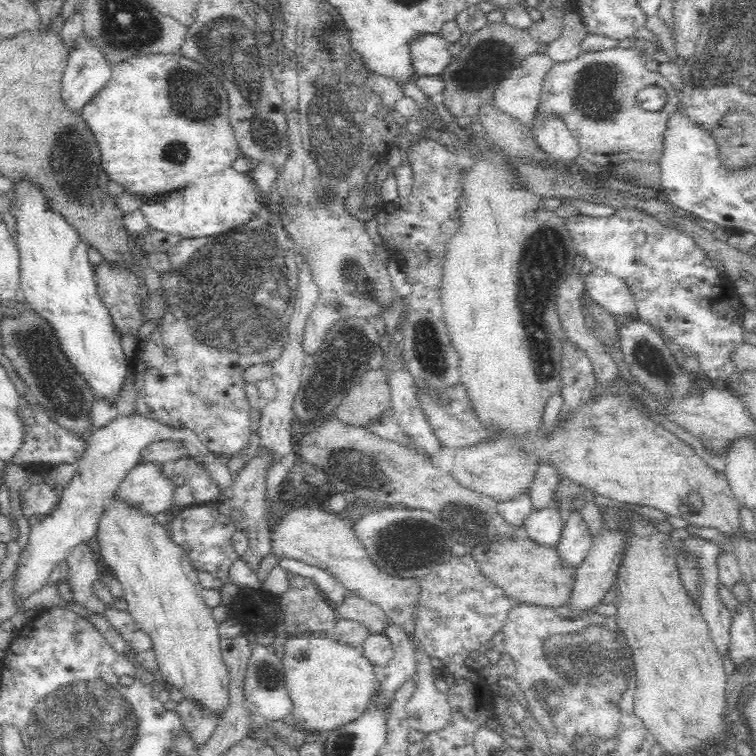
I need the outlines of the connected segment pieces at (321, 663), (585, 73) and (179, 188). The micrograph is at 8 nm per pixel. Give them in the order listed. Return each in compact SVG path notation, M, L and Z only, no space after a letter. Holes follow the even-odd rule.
M324 633L289 635L283 649L285 685L288 697L292 701L289 715L297 722L299 729L322 737L336 726L354 722L363 716L364 711L369 707L372 690L374 690L374 668L368 660L364 659L361 651L334 642L326 638Z
M612 48L602 52L582 52L573 60L554 63L552 68L544 76L541 83L539 103L537 106L537 119L540 123L547 124L548 121L560 120L579 147L579 155L582 158L601 166L616 166L625 161L644 161L645 155L652 155L663 147L665 132L669 118L680 106L681 92L676 90L668 80L660 73L646 70L643 60L630 49ZM646 86L660 86L668 92L668 102L658 112L646 112L636 105L636 94L638 90Z
M178 53L175 55L156 54L140 56L140 58L132 58L132 60L117 64L116 68L111 70L111 78L108 80L107 86L104 86L96 94L96 97L93 98L93 101L84 107L79 117L80 120L84 120L84 125L88 127L88 132L92 135L93 143L97 145L97 149L100 148L100 161L108 180L120 184L120 188L126 194L132 194L132 196L141 198L143 203L140 209L147 220L149 229L172 233L181 239L210 237L216 233L236 229L250 222L264 207L257 185L250 174L236 172L231 167L236 158L239 158L242 153L239 143L236 141L233 126L229 121L228 101L220 82L213 76L210 76L200 65L188 61Z

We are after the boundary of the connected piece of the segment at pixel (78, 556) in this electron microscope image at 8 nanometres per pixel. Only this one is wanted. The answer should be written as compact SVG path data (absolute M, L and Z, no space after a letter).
M87 544L75 549L66 560L69 572L65 582L68 583L68 589L70 589L70 600L78 606L83 606L88 612L101 614L104 606L93 589L100 577L96 560L94 560L95 554L91 552Z

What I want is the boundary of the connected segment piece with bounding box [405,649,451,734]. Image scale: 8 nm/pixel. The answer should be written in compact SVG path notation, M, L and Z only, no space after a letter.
M418 649L415 659L415 686L405 706L406 716L412 729L426 734L433 733L448 726L451 720L451 706L447 695L434 685L429 656Z

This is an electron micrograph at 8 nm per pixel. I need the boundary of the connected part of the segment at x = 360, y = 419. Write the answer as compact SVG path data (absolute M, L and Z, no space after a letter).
M383 371L365 372L334 407L333 416L342 424L370 428L373 422L391 408L391 390Z

